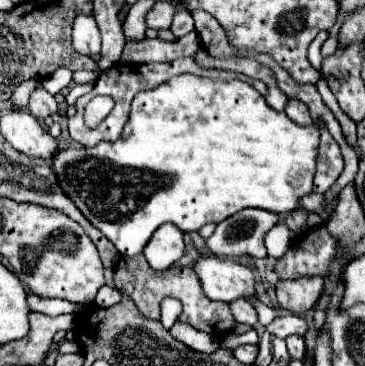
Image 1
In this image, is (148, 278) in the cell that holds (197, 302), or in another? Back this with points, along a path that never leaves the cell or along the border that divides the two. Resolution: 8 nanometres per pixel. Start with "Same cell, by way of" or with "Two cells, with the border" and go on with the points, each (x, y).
Same cell, by way of (174, 287)

